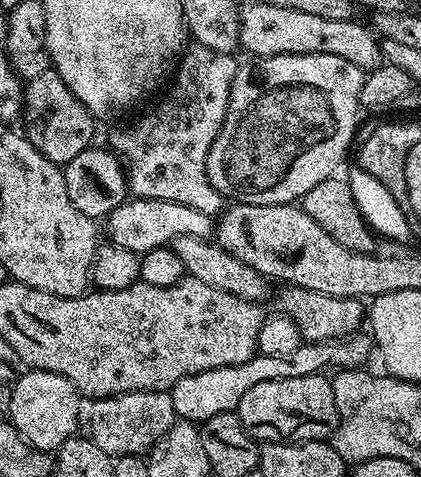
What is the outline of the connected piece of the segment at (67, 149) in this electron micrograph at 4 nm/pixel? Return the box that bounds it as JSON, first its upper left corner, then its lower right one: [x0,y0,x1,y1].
[22,66,98,164]

